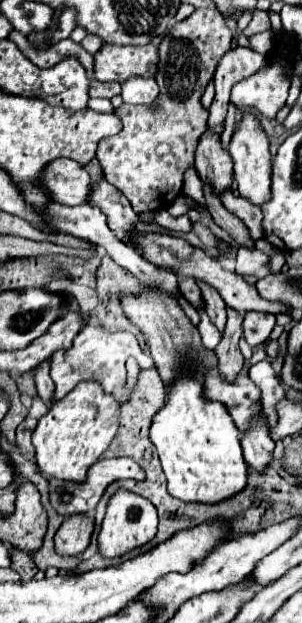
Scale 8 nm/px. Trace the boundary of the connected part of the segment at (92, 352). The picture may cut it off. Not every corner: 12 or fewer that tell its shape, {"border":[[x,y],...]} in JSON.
{"border":[[84,326],[52,354],[54,400],[94,378],[114,394],[126,360],[152,358],[136,336]]}

